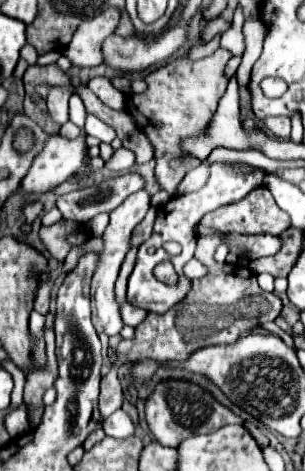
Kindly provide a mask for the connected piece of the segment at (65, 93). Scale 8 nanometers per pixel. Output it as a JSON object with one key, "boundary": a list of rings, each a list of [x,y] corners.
{"boundary":[[[53,86],[53,90],[49,90],[47,96],[47,108],[51,118],[61,126],[69,120],[69,112],[67,112],[67,100],[73,94],[73,86]]]}

